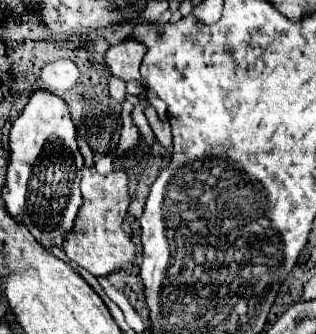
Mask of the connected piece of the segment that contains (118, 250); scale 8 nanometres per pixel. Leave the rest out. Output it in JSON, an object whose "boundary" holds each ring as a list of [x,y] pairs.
{"boundary":[[[83,168],[81,174],[83,206],[77,214],[73,232],[65,238],[63,250],[69,256],[69,260],[77,264],[87,264],[87,270],[93,276],[107,276],[135,258],[135,244],[129,238],[129,232],[125,230],[129,206],[127,174],[123,170],[113,170],[111,174],[101,176],[95,168]]]}

